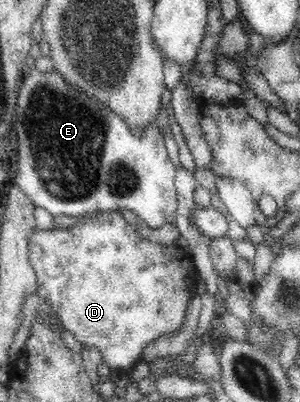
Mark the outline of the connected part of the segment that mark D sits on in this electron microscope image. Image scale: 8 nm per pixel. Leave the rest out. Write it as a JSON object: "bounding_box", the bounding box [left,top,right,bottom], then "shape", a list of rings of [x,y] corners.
{"bounding_box":[30,211,199,370],"shape":[[[118,211],[98,212],[74,226],[54,226],[32,236],[30,242],[30,262],[39,283],[37,295],[51,307],[62,326],[74,333],[82,346],[100,350],[102,361],[111,370],[134,370],[139,363],[146,362],[145,348],[161,336],[177,335],[188,302],[196,296],[199,271],[190,251],[176,243],[166,245],[143,238]]]}

